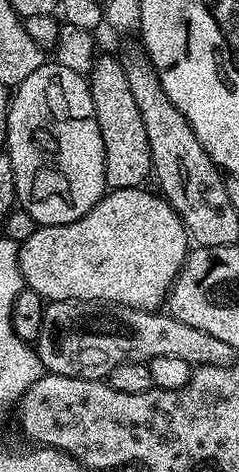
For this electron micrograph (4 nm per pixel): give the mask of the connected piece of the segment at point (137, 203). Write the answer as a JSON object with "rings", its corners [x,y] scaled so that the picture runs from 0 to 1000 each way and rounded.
{"rings":[[[577,398],[569,403],[456,403],[435,419],[406,426],[397,441],[381,441],[381,449],[364,449],[364,458],[347,458],[297,475],[159,479],[146,492],[130,492],[130,500],[113,500],[105,513],[84,515],[84,525],[79,568],[100,604],[126,614],[163,619],[163,627],[205,640],[485,640],[494,648],[653,659],[669,650],[657,646],[669,640],[678,646],[707,629],[707,612],[724,608],[724,597],[741,589],[762,559],[774,557],[774,540],[799,528],[799,506],[774,489],[774,479],[757,472],[757,460],[711,441],[707,430],[669,409],[636,411],[623,398]]]}

